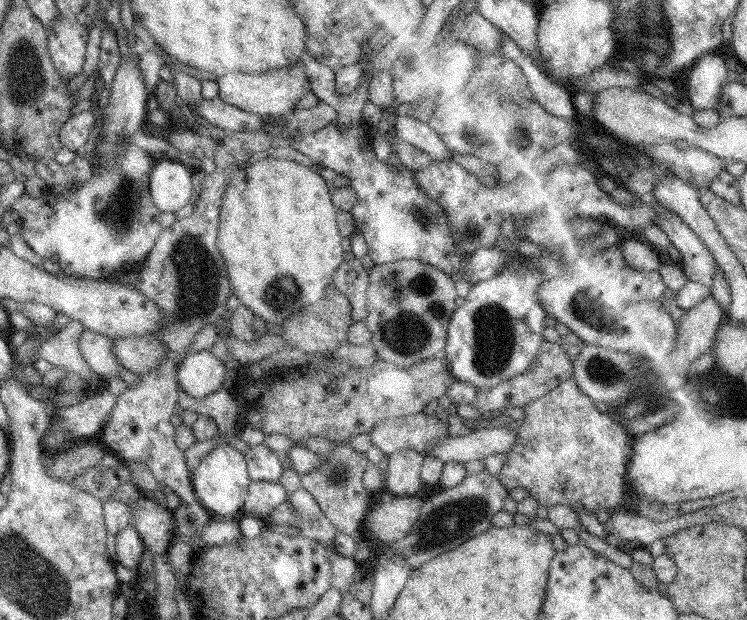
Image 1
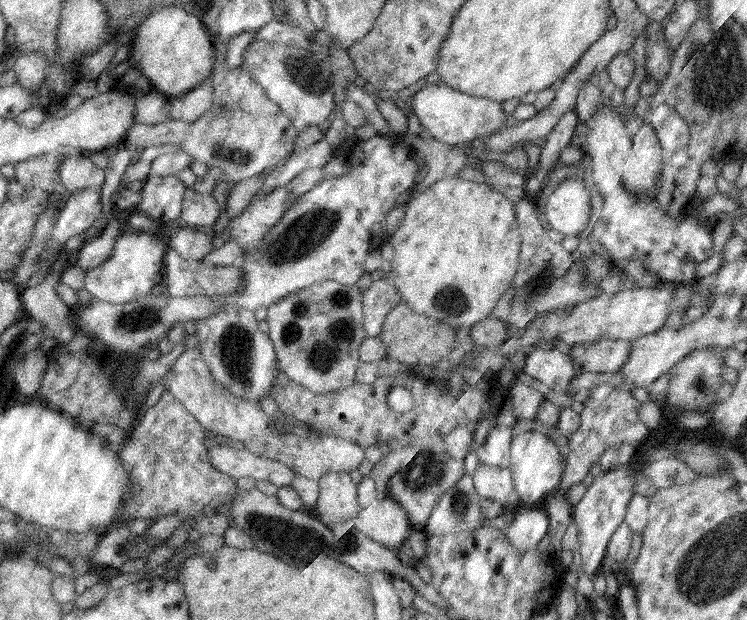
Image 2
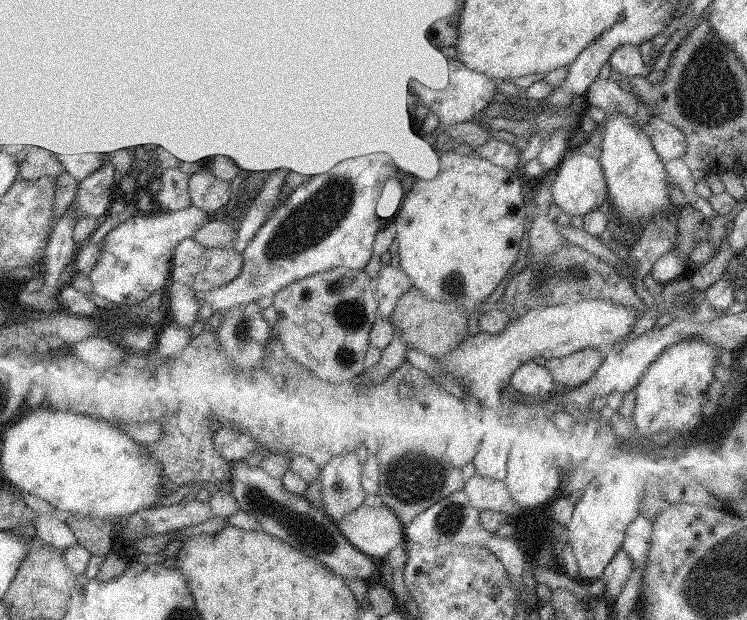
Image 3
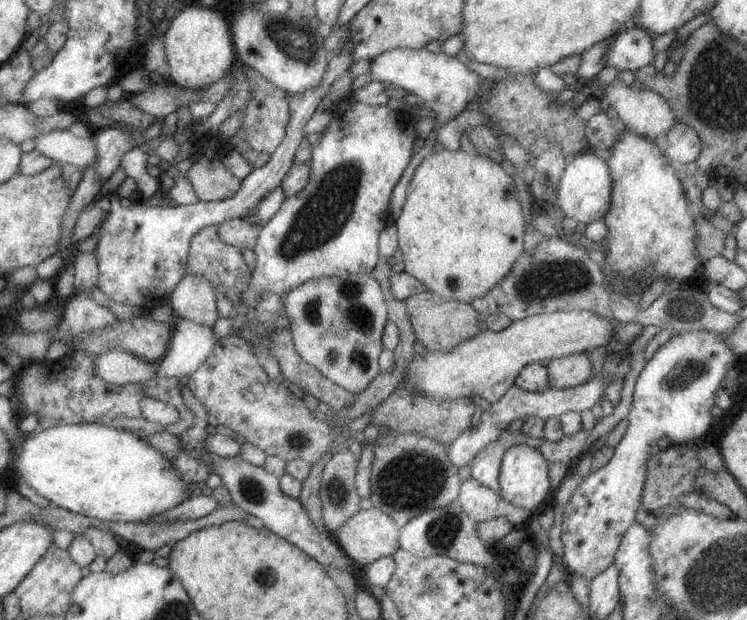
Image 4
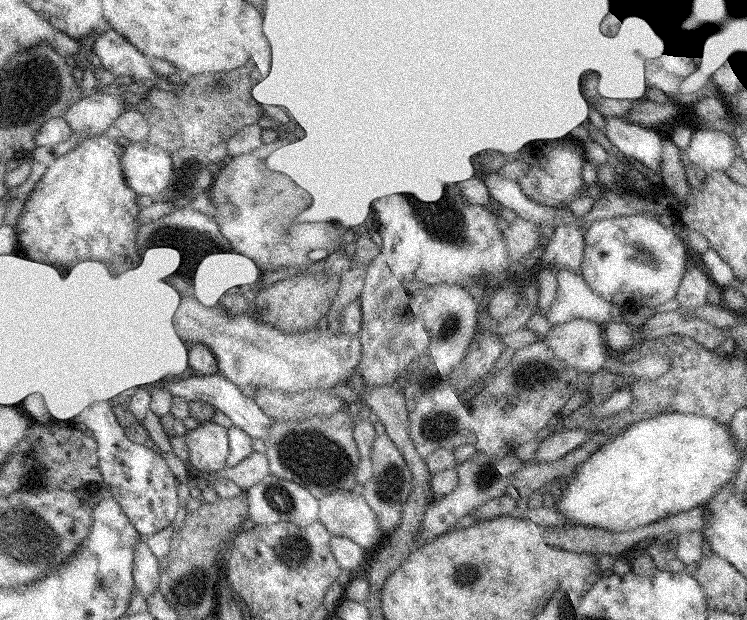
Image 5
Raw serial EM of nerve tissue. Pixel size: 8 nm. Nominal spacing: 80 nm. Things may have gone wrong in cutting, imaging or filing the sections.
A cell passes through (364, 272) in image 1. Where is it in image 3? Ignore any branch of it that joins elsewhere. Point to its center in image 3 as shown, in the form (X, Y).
(392, 282)

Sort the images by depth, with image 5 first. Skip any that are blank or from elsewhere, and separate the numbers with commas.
5, 4, 3, 2, 1

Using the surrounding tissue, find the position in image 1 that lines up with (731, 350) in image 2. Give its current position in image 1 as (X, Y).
(25, 350)

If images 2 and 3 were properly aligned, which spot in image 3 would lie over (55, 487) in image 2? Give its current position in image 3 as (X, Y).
(69, 478)

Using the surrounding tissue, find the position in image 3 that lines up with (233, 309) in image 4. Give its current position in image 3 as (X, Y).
(221, 303)

